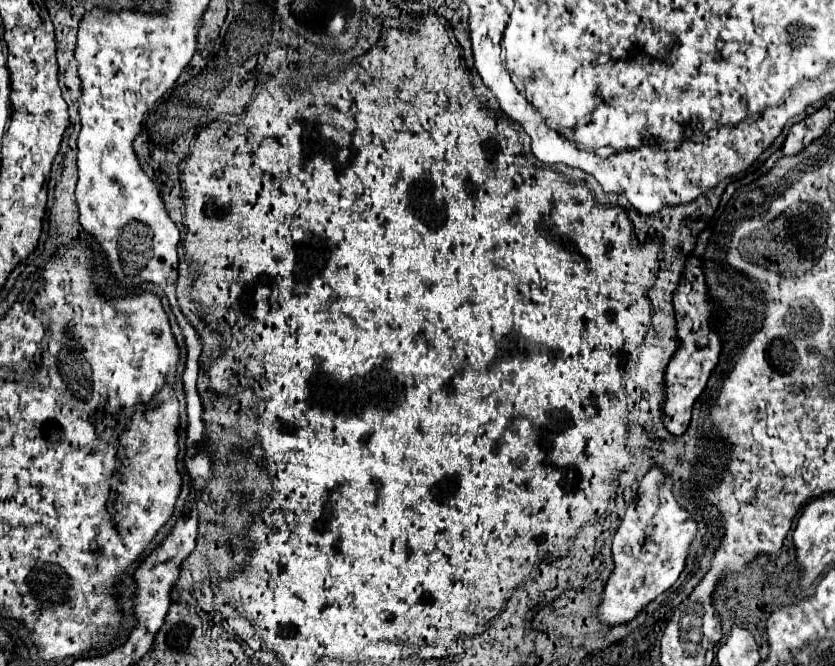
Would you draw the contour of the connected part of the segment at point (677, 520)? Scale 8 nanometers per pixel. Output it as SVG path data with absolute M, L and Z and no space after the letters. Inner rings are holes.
M657 464L645 474L645 478L639 484L639 498L635 508L627 508L621 526L615 532L613 538L613 560L615 560L615 570L611 574L611 578L607 580L605 592L603 592L603 600L601 606L597 610L599 620L605 624L623 624L629 622L637 616L639 610L643 610L651 600L655 600L659 594L663 594L665 590L669 590L679 574L685 570L685 562L687 562L687 554L691 548L691 542L697 536L697 522L691 520L691 514L677 504L675 496L673 496L673 478L667 476ZM657 482L663 482L663 490L657 488Z

